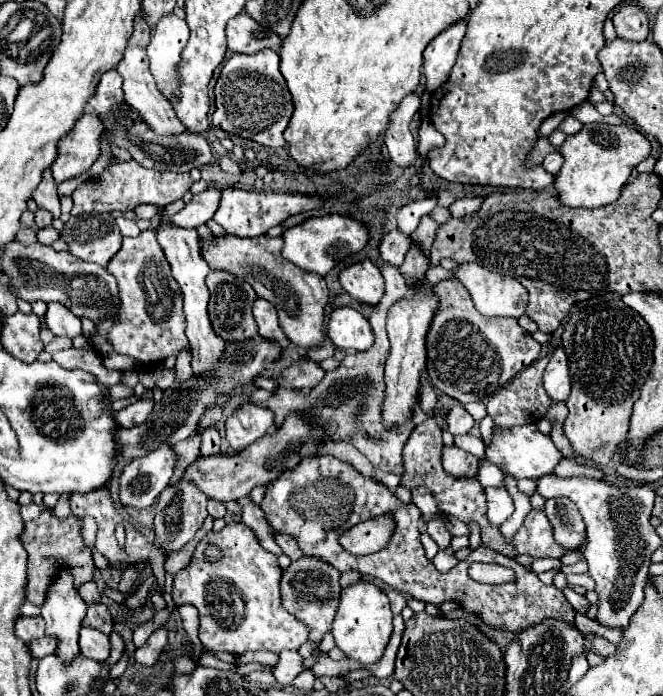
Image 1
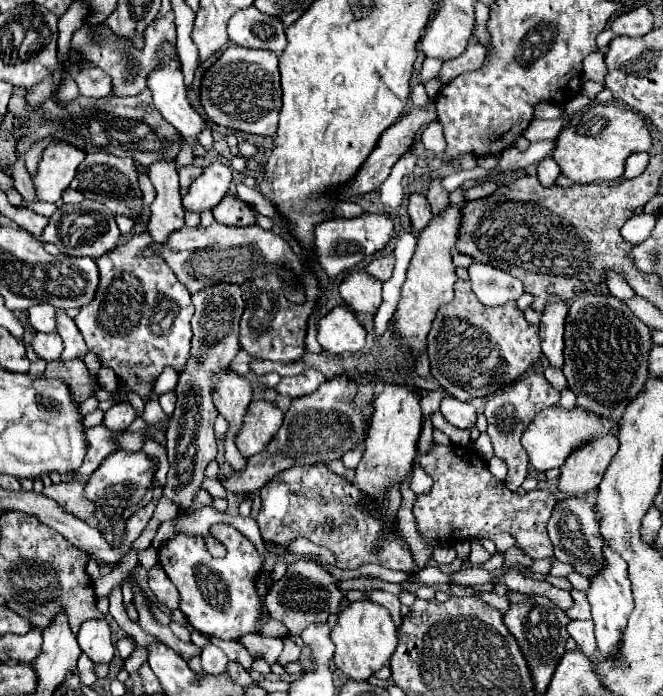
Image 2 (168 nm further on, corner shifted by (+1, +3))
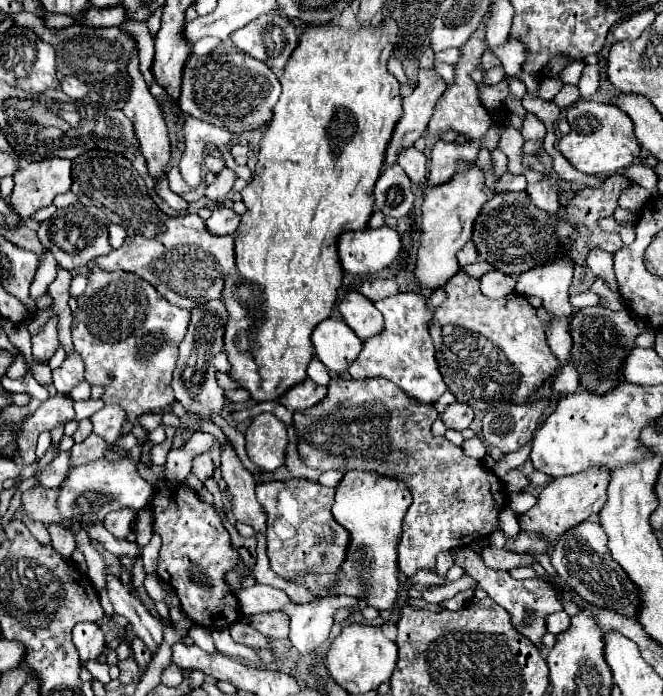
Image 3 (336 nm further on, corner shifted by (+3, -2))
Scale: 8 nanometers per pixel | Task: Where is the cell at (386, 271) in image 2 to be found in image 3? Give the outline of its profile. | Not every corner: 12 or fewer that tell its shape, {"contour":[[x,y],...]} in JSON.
{"contour":[[392,279],[364,281],[358,291],[370,301],[396,295]]}

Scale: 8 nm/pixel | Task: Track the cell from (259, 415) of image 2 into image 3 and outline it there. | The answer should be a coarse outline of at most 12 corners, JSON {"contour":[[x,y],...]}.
{"contour":[[272,413],[246,431],[246,453],[264,471],[284,465],[286,427]]}

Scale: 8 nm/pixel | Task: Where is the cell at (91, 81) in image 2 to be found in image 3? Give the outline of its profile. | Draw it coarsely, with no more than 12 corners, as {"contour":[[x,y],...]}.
{"contour":[[78,77],[60,79],[60,89],[72,97],[86,97],[88,87]]}

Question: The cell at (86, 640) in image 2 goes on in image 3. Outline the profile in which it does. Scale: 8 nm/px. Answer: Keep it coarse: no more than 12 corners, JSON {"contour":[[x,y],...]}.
{"contour":[[78,623],[72,641],[80,659],[96,661],[104,633],[96,623]]}

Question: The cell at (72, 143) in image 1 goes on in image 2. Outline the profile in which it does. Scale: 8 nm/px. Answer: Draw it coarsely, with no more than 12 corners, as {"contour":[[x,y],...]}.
{"contour":[[50,144],[32,180],[38,200],[58,202],[86,154]]}

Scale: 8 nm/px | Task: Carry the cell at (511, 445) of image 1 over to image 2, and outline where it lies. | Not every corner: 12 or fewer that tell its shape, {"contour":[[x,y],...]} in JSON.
{"contour":[[580,408],[542,410],[522,434],[530,466],[560,468],[616,424]]}

